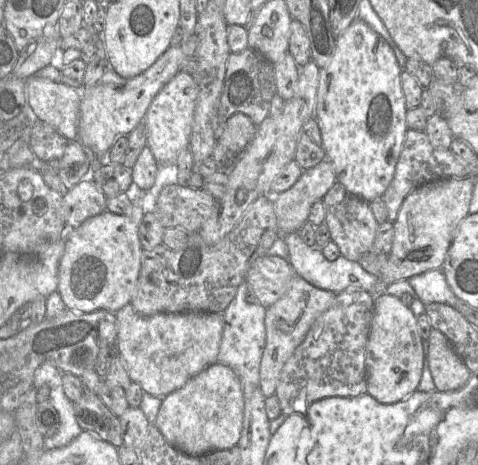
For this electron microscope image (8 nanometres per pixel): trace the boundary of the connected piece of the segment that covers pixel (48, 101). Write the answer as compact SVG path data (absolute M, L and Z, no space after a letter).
M37 75L25 80L26 101L35 117L49 125L68 141L78 140L78 125L82 102L82 91L76 90L62 82L54 82Z

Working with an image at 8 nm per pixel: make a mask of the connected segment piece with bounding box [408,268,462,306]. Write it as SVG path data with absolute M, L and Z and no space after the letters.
M431 269L408 279L424 305L439 302L454 306L459 300L447 283L442 269Z

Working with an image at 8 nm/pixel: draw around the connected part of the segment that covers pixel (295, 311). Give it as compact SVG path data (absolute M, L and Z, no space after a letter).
M294 274L287 291L266 310L266 344L260 365L260 387L268 398L276 393L282 369L296 348L303 342L315 320L329 309L337 294L317 288Z

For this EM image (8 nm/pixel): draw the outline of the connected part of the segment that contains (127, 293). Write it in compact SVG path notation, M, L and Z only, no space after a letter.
M134 204L129 215L105 210L79 227L67 230L64 253L59 262L57 288L67 309L76 313L99 309L116 313L126 304L131 304L144 251L138 235L144 214L140 204Z

